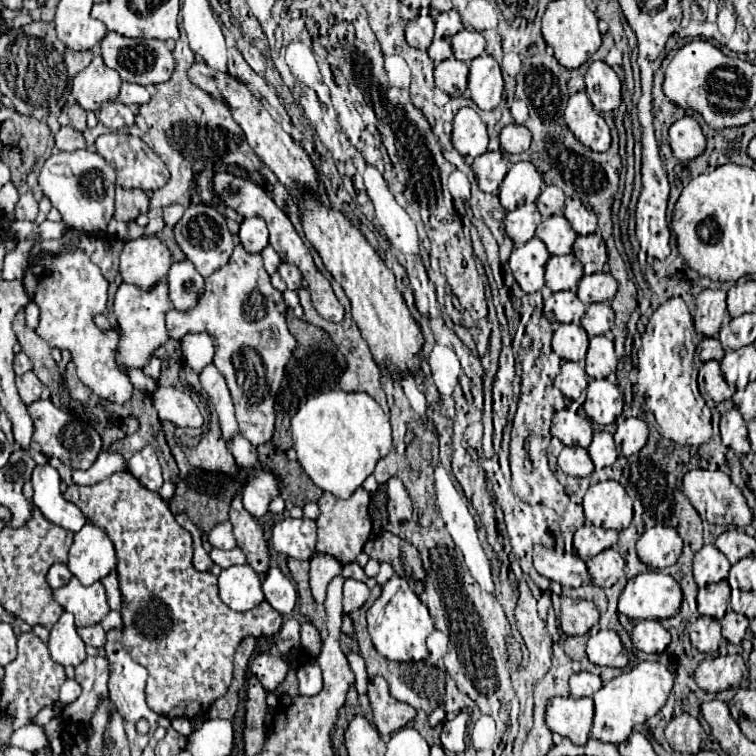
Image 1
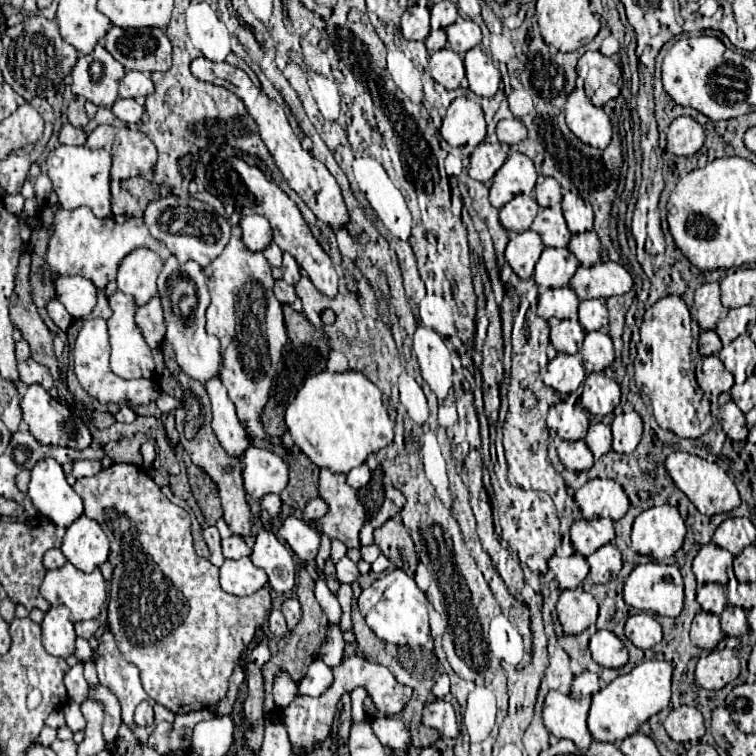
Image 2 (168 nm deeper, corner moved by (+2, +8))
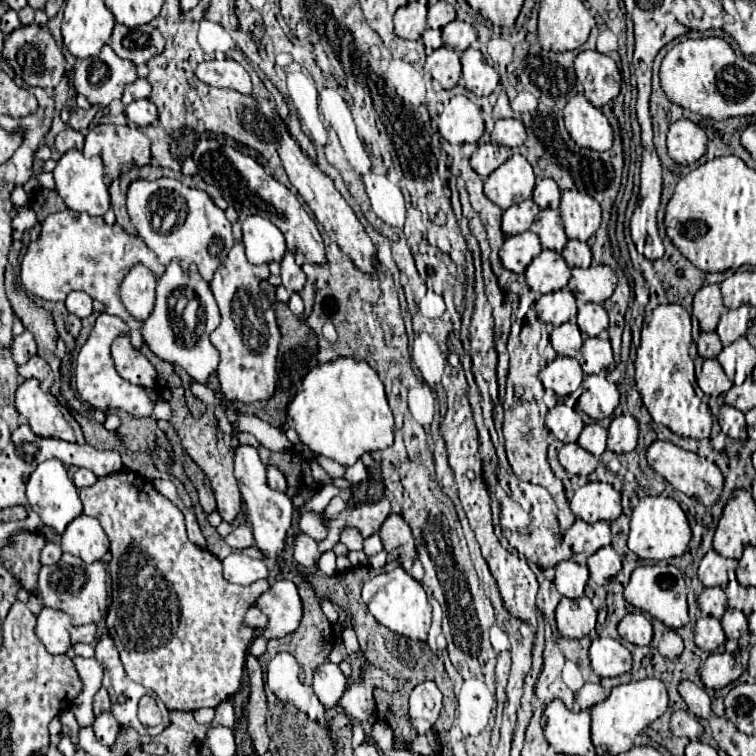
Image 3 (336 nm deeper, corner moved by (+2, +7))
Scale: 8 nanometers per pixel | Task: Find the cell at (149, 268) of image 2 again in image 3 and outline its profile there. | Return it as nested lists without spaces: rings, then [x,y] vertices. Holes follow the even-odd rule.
[[[142,263],[130,269],[120,285],[120,299],[124,307],[136,319],[148,319],[154,307],[154,291],[156,291],[156,275],[148,271]]]

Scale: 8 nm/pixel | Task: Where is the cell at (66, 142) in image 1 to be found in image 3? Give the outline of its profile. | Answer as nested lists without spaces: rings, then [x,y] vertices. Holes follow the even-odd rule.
[[[66,127],[62,133],[58,133],[58,137],[56,137],[56,151],[62,155],[62,153],[66,153],[68,149],[78,149],[78,151],[82,151],[82,147],[84,147],[84,135],[82,133],[78,133],[78,131],[74,131],[72,127]]]

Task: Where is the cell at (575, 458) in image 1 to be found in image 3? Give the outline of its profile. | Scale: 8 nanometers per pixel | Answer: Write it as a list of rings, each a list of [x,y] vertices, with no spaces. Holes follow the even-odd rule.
[[[568,443],[568,445],[564,445],[564,447],[560,449],[560,453],[558,453],[558,459],[560,459],[560,465],[562,465],[568,473],[580,475],[580,477],[590,475],[590,473],[596,469],[596,465],[598,465],[598,459],[596,459],[592,453],[584,451],[578,443]]]

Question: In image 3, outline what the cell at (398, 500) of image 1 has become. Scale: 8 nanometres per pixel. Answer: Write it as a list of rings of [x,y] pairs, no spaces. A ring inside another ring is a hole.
[[[382,499],[378,503],[366,503],[360,507],[346,507],[338,515],[338,519],[322,521],[324,525],[328,525],[328,537],[324,541],[320,541],[318,547],[322,553],[334,549],[334,545],[339,542],[340,531],[344,527],[356,527],[362,533],[362,537],[370,537],[380,531],[382,523],[386,521],[388,515],[390,515],[390,501],[388,499]]]

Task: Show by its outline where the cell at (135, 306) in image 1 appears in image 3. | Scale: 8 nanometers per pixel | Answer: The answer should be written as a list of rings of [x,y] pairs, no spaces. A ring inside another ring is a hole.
[[[122,333],[112,343],[112,361],[116,365],[116,371],[120,377],[134,385],[142,387],[154,387],[156,381],[156,369],[152,363],[130,343],[130,335]]]

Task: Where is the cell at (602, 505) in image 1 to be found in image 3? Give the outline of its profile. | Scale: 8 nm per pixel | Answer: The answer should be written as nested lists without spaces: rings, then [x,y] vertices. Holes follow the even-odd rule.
[[[586,483],[580,489],[576,489],[572,501],[570,501],[572,513],[586,521],[614,521],[622,515],[620,505],[620,491],[616,491],[610,483]]]

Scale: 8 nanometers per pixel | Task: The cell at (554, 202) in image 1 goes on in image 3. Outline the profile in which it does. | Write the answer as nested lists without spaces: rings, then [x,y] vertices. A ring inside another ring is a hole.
[[[538,179],[534,187],[534,201],[540,209],[558,209],[560,207],[560,189],[552,179]]]

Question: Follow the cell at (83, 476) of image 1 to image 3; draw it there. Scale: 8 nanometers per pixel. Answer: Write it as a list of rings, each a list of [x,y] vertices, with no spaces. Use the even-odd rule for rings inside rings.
[[[78,469],[78,471],[74,473],[74,483],[76,483],[78,489],[88,487],[88,485],[94,485],[96,479],[98,479],[98,477],[96,477],[92,471],[88,471],[88,469]]]

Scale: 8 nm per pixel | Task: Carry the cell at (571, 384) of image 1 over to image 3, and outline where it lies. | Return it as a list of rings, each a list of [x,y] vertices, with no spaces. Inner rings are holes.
[[[558,355],[552,363],[548,363],[540,371],[540,381],[546,389],[552,389],[558,397],[574,393],[584,379],[584,373],[580,369],[578,359],[574,357],[562,357]]]

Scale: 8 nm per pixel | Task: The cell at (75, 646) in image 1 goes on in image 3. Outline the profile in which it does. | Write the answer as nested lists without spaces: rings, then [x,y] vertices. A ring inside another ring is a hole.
[[[44,607],[38,615],[36,635],[44,643],[46,651],[52,655],[66,653],[70,649],[70,619],[64,611],[56,611],[50,607]]]

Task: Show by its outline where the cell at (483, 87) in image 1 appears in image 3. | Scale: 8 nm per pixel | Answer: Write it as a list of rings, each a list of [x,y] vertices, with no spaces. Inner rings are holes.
[[[468,47],[460,55],[460,61],[464,69],[464,85],[476,97],[488,97],[500,83],[500,75],[494,71],[494,67],[484,59],[484,55],[478,49]]]

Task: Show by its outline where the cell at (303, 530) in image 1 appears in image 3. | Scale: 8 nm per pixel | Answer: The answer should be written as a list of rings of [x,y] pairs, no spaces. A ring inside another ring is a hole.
[[[298,533],[294,537],[294,559],[300,565],[316,565],[318,559],[320,559],[318,543],[312,537],[308,537],[304,533]]]

